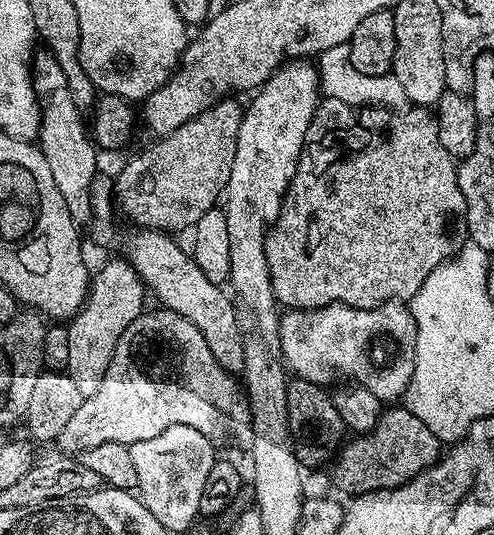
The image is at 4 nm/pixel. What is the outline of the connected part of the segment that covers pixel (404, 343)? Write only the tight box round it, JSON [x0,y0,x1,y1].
[280,300,414,403]

